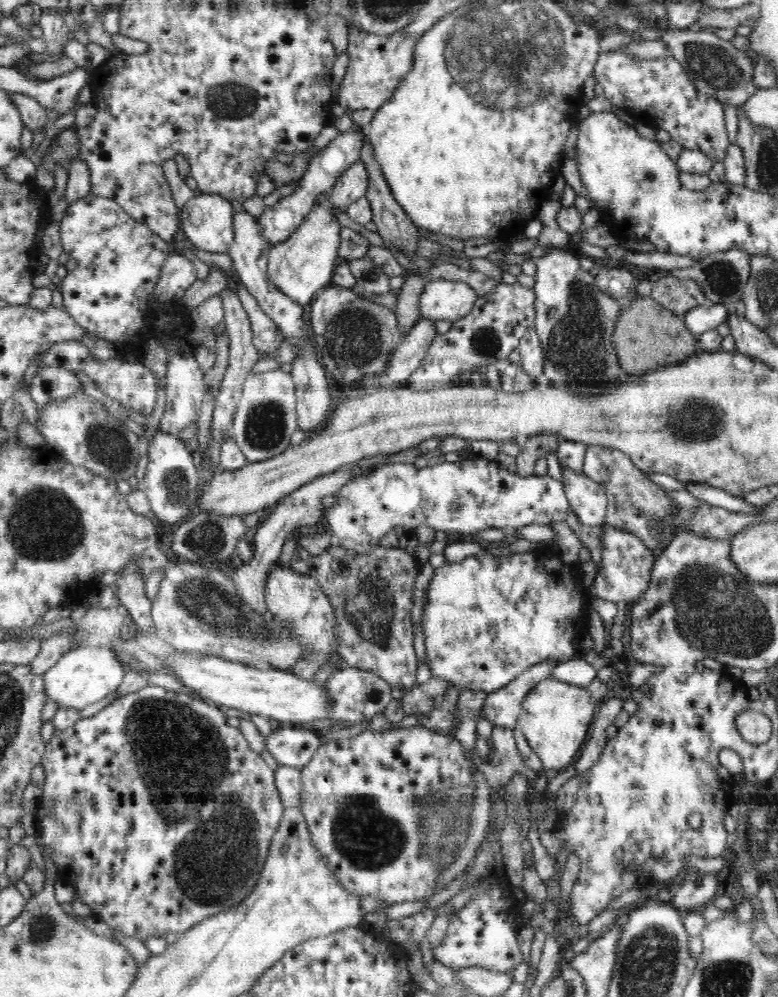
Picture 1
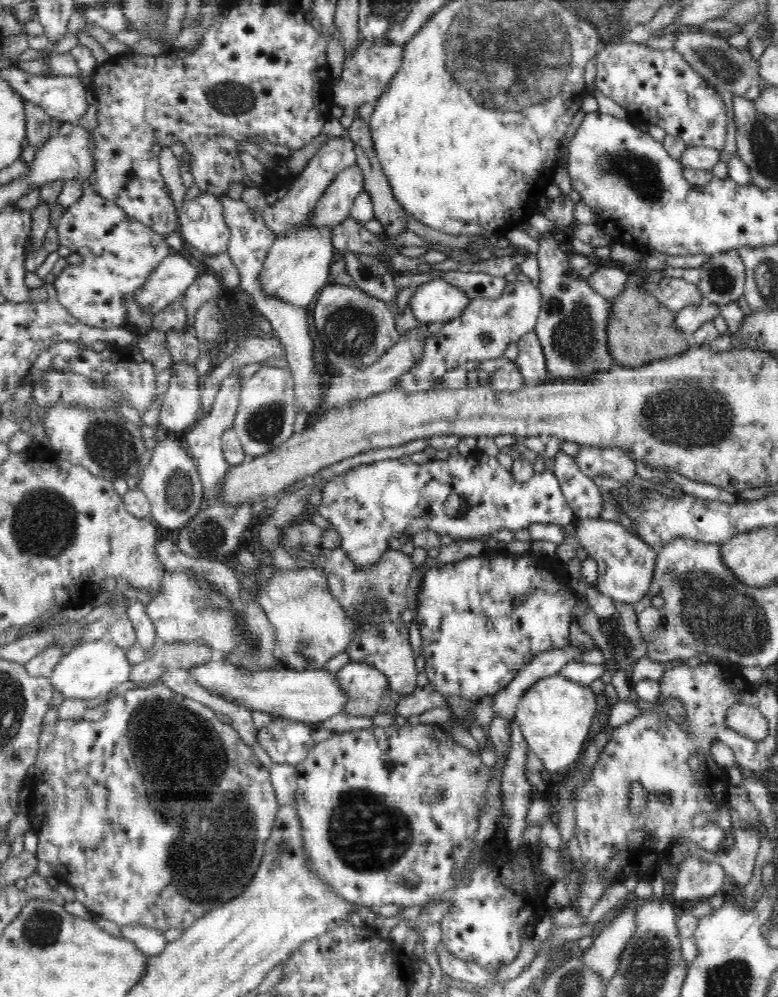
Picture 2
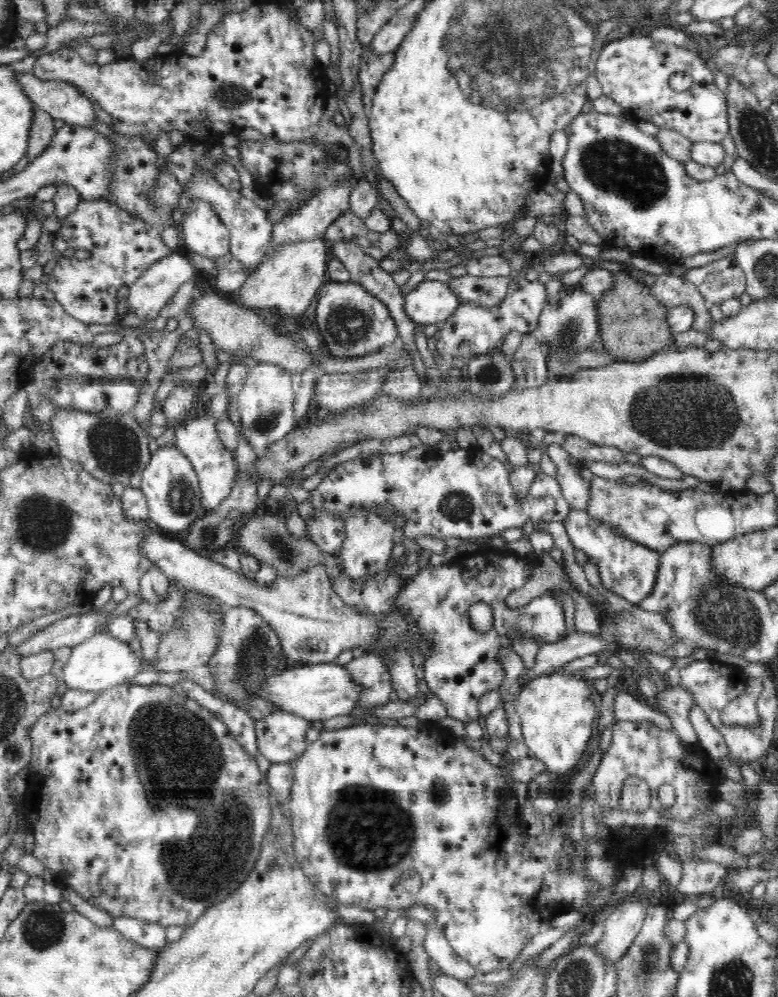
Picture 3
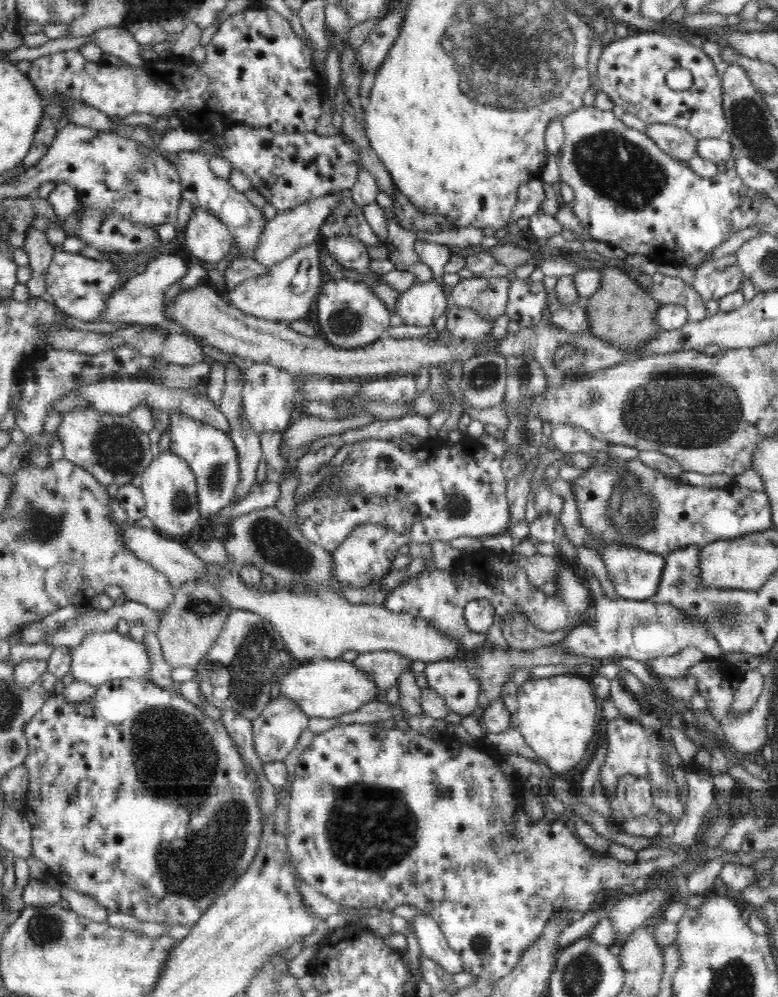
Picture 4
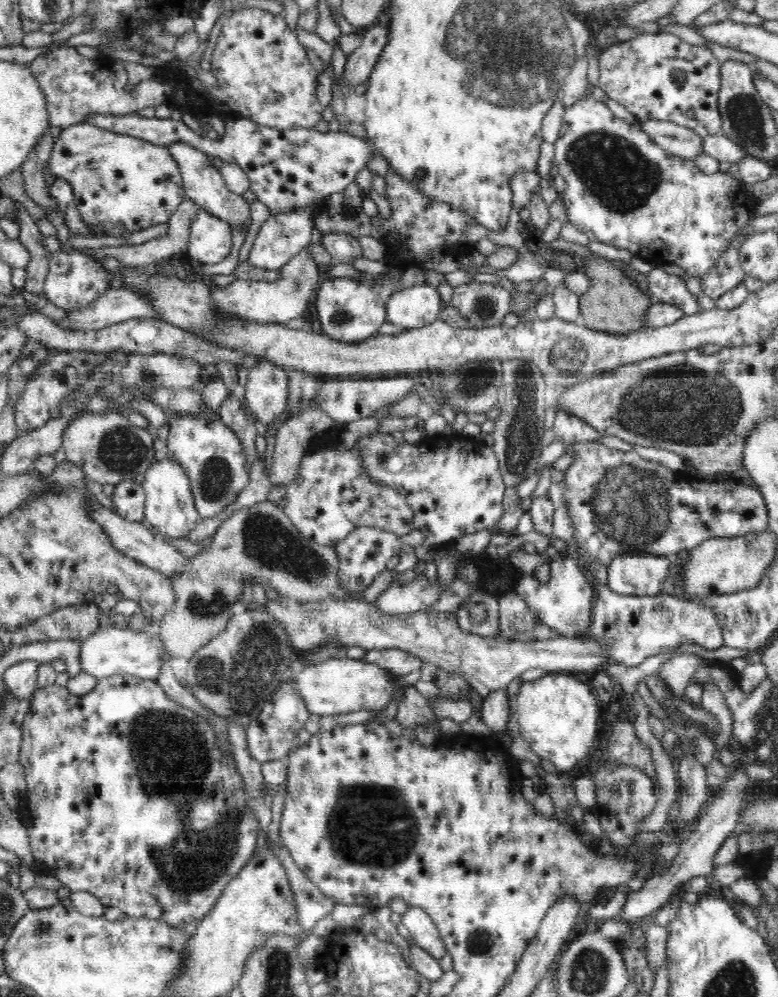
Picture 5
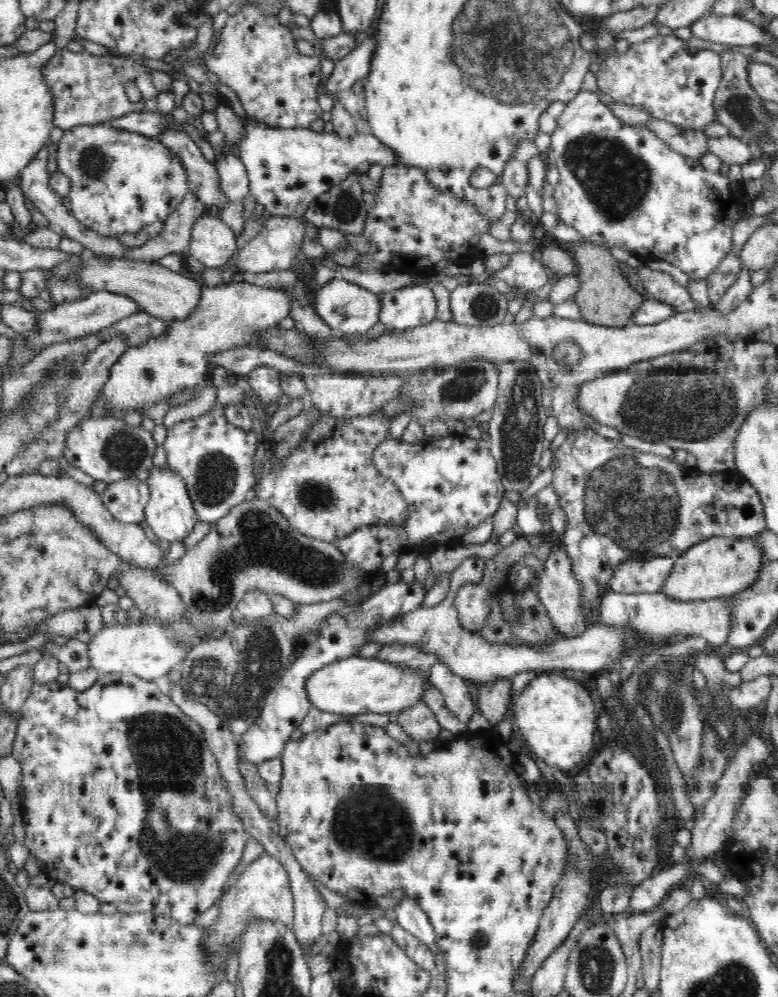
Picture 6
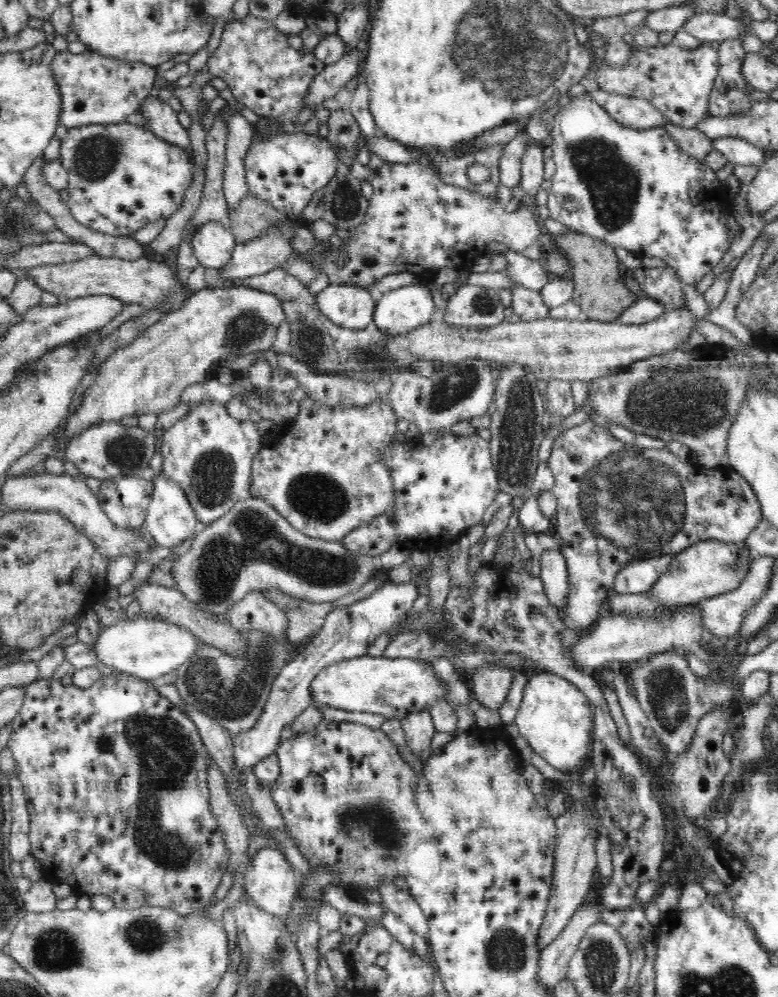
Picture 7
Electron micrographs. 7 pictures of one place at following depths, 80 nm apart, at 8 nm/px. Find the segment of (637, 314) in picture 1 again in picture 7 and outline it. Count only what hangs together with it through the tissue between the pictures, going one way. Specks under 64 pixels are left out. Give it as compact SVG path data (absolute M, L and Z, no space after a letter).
M568 229L564 234L552 235L557 250L570 261L569 278L573 282L573 301L582 309L582 319L608 322L616 321L618 315L636 301L636 295L626 288L618 274L620 264L614 247L594 237Z

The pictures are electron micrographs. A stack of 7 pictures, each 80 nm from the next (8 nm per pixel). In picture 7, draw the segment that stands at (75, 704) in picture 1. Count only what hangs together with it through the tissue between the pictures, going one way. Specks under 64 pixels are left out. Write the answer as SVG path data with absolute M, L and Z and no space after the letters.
M146 615L126 617L122 622L102 628L94 644L94 653L102 664L143 680L156 679L176 670L198 652L204 642L192 631L170 622Z

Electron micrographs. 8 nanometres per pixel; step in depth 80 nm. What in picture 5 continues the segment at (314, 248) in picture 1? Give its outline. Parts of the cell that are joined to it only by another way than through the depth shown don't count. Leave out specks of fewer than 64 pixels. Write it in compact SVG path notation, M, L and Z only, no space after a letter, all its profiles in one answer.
M304 248L278 271L280 278L276 282L236 279L225 287L212 286L213 308L227 316L266 324L286 323L292 318L303 316L318 288L318 264L310 257L309 250Z

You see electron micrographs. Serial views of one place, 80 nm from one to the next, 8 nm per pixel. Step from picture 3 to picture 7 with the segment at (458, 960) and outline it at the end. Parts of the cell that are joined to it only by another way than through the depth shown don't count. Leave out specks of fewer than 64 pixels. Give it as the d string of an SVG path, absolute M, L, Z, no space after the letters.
M384 881L377 888L382 897L381 905L400 917L406 925L423 938L428 938L428 923L420 905L408 890L399 890L392 881Z

